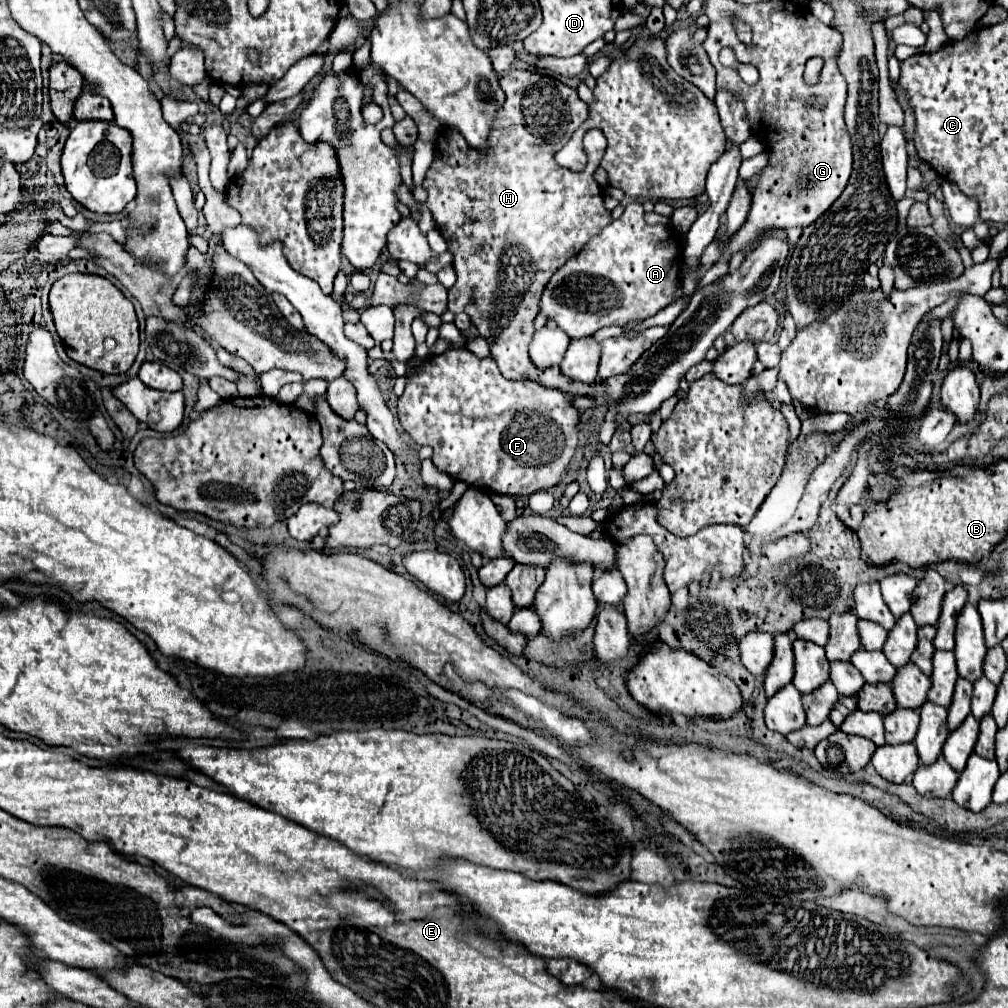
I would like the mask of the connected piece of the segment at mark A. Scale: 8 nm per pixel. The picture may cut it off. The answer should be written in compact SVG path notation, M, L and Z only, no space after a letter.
M632 201L626 205L620 219L612 221L606 231L592 237L578 255L568 259L548 281L544 287L544 293L540 297L540 313L546 319L556 321L556 325L570 337L570 339L582 339L592 335L594 331L618 325L624 327L626 323L634 319L648 319L656 315L660 309L670 305L674 301L672 293L680 281L680 267L683 267L683 245L680 238L674 237L674 233L668 227L662 225L648 225L644 221L642 205L638 201Z

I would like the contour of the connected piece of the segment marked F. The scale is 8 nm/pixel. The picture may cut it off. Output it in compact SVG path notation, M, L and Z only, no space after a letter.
M450 349L442 355L426 357L424 365L422 365L422 371L408 381L404 395L398 399L398 417L400 417L402 427L414 437L414 441L418 445L430 445L434 449L432 463L436 465L438 471L450 475L454 481L464 481L470 487L484 489L484 491L494 491L494 493L510 495L510 497L528 497L536 491L542 491L542 489L548 489L548 487L556 485L562 479L562 475L566 473L566 467L572 461L576 445L578 445L578 427L576 427L578 425L578 411L572 407L570 397L566 393L562 393L558 389L542 387L542 385L532 383L532 381L508 381L500 375L500 371L498 371L492 357L480 359L468 349Z

